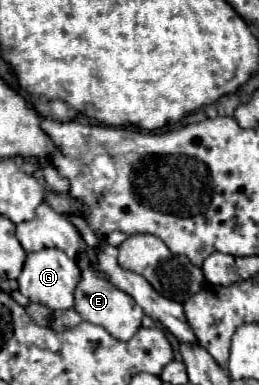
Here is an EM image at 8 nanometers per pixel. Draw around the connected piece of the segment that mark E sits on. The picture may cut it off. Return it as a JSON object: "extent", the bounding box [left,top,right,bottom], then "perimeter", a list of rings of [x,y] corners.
{"extent":[74,263,144,341],"perimeter":[[[90,263],[82,265],[82,279],[80,279],[80,283],[78,283],[74,309],[80,313],[80,317],[82,317],[84,321],[104,327],[112,337],[116,337],[116,339],[120,339],[120,341],[132,339],[134,333],[140,329],[142,317],[144,317],[142,307],[138,307],[136,301],[134,301],[130,295],[126,295],[124,291],[116,289],[108,279],[100,277],[100,275],[92,269]]]}

